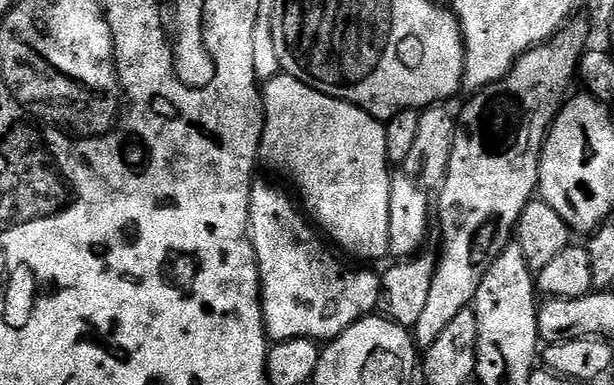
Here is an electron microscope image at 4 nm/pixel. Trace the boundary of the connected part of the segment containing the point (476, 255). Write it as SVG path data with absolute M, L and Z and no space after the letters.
M575 22L565 26L549 42L526 51L502 80L475 91L469 97L472 99L465 104L464 111L458 114L458 129L452 145L448 175L438 190L444 255L439 255L436 276L430 284L430 296L414 328L417 347L427 348L434 344L434 340L442 336L446 324L450 324L458 312L469 309L475 303L478 284L482 284L494 260L498 260L498 256L509 249L508 241L513 241L522 212L537 193L540 185L540 153L544 151L544 141L560 113L560 107L569 97L568 85L572 78L574 82L577 77L580 56L586 49L584 37L588 30L582 23Z

